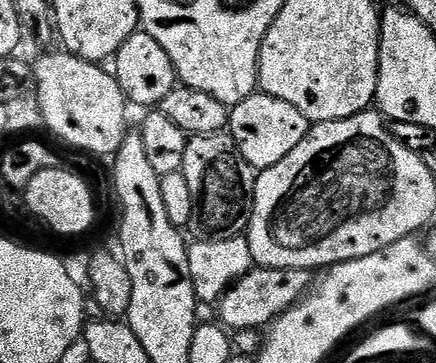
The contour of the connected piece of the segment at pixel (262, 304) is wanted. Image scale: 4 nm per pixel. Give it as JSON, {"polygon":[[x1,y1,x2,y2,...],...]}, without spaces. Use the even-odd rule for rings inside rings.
{"polygon":[[253,267,251,272,240,277,218,301,219,323,233,333,244,332,247,328,271,325,272,321,286,309,292,308,313,287,314,276,306,268,261,268]]}

